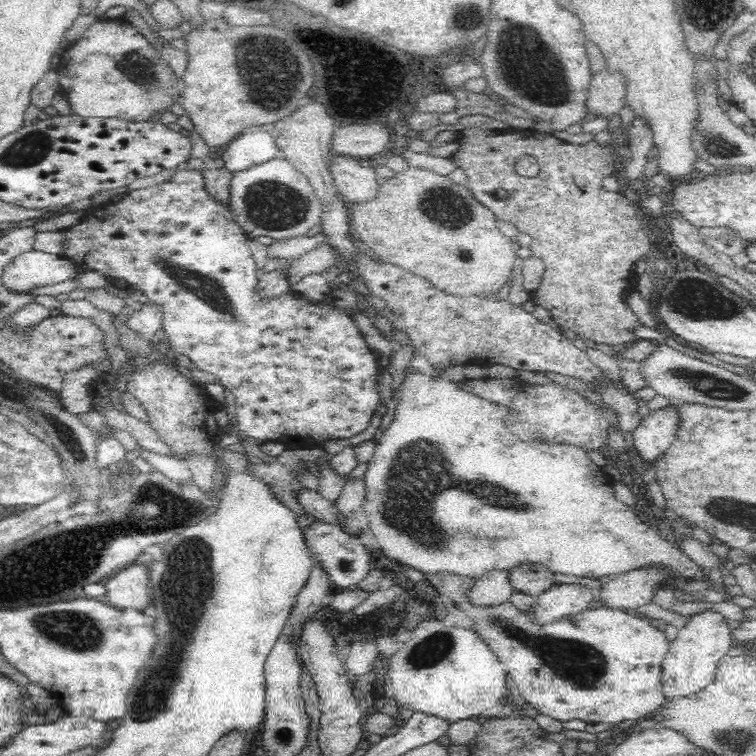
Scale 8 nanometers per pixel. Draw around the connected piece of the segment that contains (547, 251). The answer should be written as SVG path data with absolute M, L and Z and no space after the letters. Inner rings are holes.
M472 128L459 132L459 137L454 140L460 144L457 152L453 154L454 159L456 159L457 166L461 167L465 171L465 174L467 175L466 183L468 184L469 189L474 193L474 196L482 204L485 204L492 212L495 212L498 219L509 221L517 226L519 232L529 234L532 237L532 242L530 244L532 255L540 258L540 260L545 264L545 271L543 273L541 285L537 290L530 294L530 300L546 308L558 324L576 332L577 338L580 338L582 341L590 339L594 343L605 343L612 346L630 346L634 341L638 340L636 338L636 328L642 326L642 322L640 322L640 318L634 314L632 308L628 303L626 303L626 298L628 298L637 287L637 277L634 274L634 264L636 264L636 260L639 260L642 255L647 255L651 247L651 240L649 239L650 233L640 221L641 208L639 208L638 203L633 201L633 196L608 191L602 187L601 183L602 179L611 175L612 172L622 172L621 166L617 161L616 153L620 148L628 148L630 137L631 134L629 134L629 131L627 136L623 135L622 131L615 132L612 135L612 138L602 146L602 144L598 144L598 142L593 140L583 144L565 143L551 134L539 133L537 130L530 129L484 131L478 128ZM525 155L536 157L539 164L539 172L537 176L523 177L514 171L514 164L517 163L517 159L520 159L521 156ZM490 158L496 158L496 170L494 170L494 164L490 162Z

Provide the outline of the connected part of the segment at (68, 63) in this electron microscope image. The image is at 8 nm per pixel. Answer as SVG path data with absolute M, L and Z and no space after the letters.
M124 18L96 20L77 41L64 46L55 71L61 91L72 104L72 112L78 116L144 121L156 110L165 111L180 99L181 81L173 78L170 67L154 46Z

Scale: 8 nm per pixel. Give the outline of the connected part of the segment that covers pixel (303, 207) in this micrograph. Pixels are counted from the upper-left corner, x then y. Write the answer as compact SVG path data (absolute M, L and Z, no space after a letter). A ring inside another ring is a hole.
M283 157L270 158L261 164L252 164L248 169L231 172L230 201L229 205L234 215L234 220L245 232L249 239L258 236L270 236L277 238L294 238L298 235L307 235L317 226L323 216L323 202L317 197L315 188L300 171L298 171L288 159Z

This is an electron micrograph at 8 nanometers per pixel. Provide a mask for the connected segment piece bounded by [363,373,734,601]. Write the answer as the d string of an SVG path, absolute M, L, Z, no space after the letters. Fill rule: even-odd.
M418 373L408 375L401 386L401 391L401 401L395 409L395 418L383 432L378 444L376 444L374 456L369 461L365 472L366 499L363 509L369 518L369 531L374 534L377 544L387 558L404 566L409 565L417 568L423 573L445 570L446 572L457 572L462 576L472 576L478 579L486 575L487 572L492 572L493 570L511 571L513 568L518 568L526 563L543 564L554 574L560 572L560 574L566 574L566 576L582 576L582 578L586 576L586 578L598 579L602 578L602 576L613 578L635 568L644 568L650 563L658 564L658 562L663 562L664 564L671 564L675 574L678 574L678 576L683 576L687 580L704 582L712 590L724 594L726 601L734 600L734 596L724 590L724 584L714 584L706 575L706 571L702 566L696 564L686 553L672 548L672 544L662 540L660 534L652 526L642 522L636 516L634 507L630 507L616 499L614 473L596 465L588 457L586 451L572 446L556 445L548 448L532 448L532 446L522 444L522 441L510 436L510 432L506 430L503 424L503 417L507 414L507 410L489 400L464 392L464 390L460 389L459 384L446 379L440 380L438 377L433 378L419 375Z

